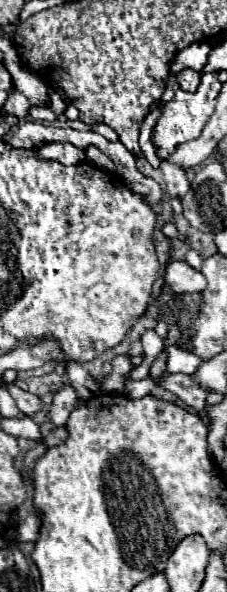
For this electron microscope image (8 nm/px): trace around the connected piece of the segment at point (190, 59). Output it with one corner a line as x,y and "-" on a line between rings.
194,42
192,46
188,46
188,48
184,48
184,50
180,50
176,54
176,58
172,60
170,72
176,76
184,68
204,66
206,64
206,58
208,58
208,52
210,52
210,46
206,42

